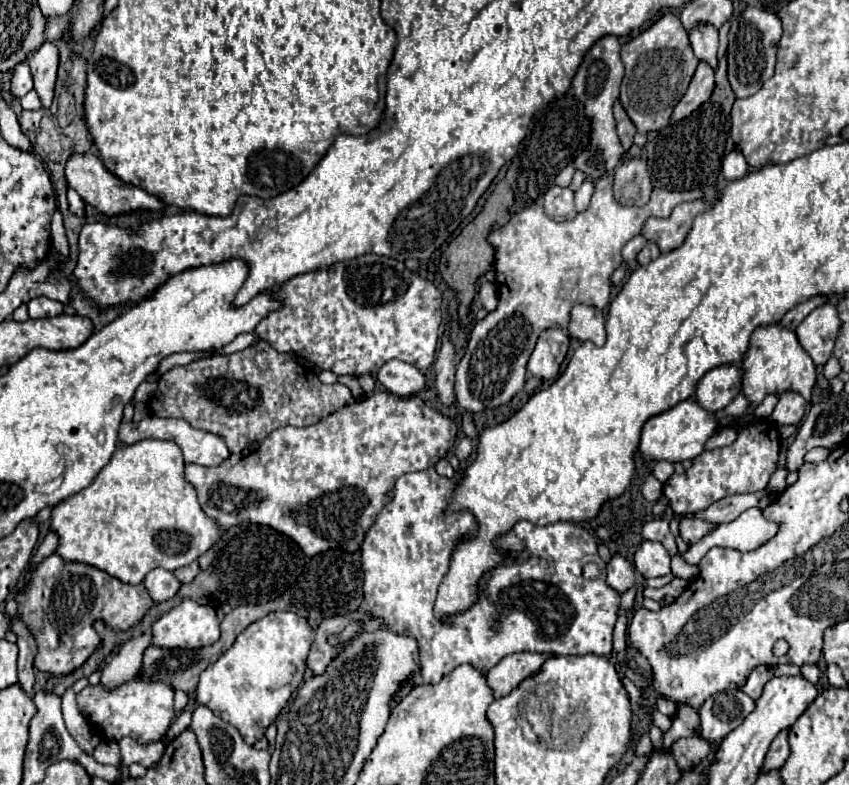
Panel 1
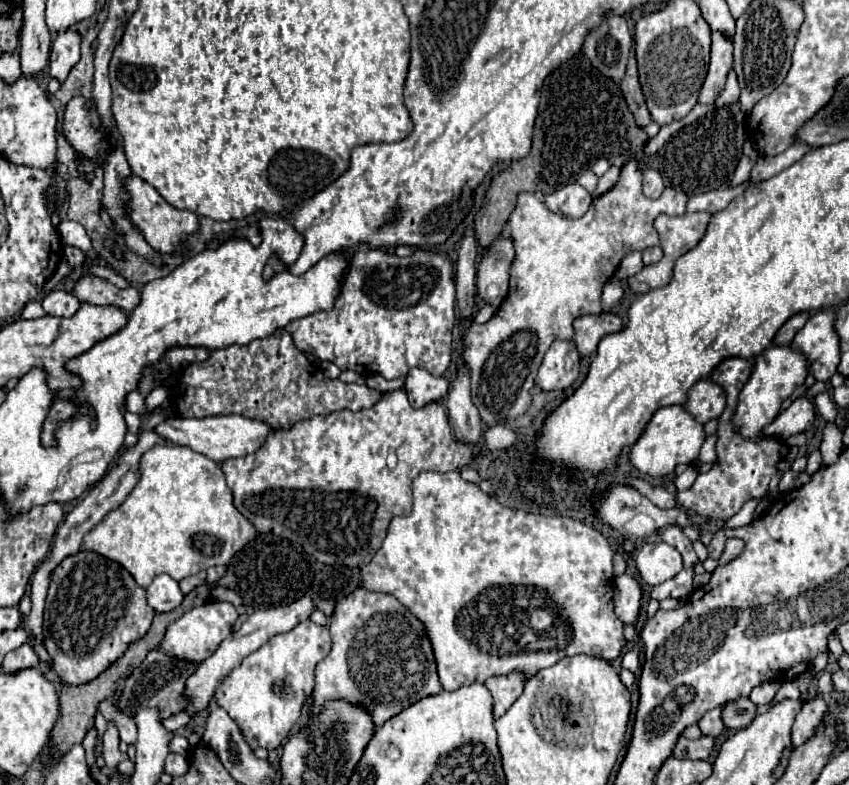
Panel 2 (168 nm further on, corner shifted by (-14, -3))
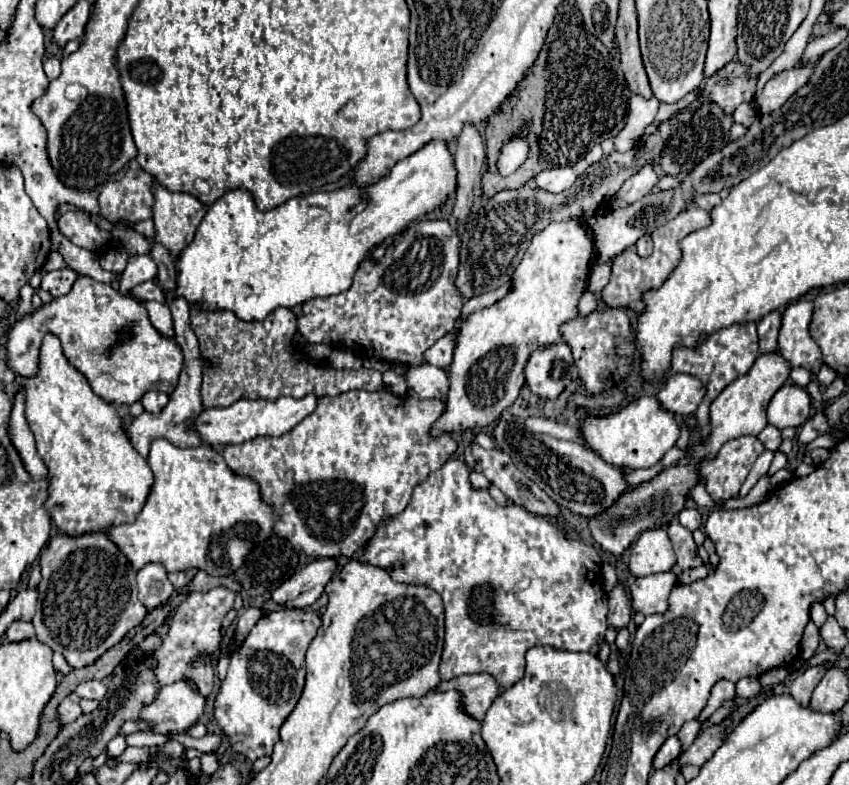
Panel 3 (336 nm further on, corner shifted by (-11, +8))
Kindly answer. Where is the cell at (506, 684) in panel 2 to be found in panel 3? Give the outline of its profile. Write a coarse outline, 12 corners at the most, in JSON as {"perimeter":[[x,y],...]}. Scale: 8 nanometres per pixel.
{"perimeter":[[486,672],[442,682],[438,690],[464,694],[464,710],[484,720],[500,694],[498,682]]}

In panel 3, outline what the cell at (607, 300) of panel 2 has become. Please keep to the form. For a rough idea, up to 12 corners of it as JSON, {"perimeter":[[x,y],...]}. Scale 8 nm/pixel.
{"perimeter":[[586,290],[580,300],[580,314],[598,308],[598,296]]}

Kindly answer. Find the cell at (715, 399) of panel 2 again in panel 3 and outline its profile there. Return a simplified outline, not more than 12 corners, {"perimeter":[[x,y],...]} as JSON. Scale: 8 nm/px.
{"perimeter":[[670,374],[658,392],[676,416],[698,410],[706,394],[692,374]]}

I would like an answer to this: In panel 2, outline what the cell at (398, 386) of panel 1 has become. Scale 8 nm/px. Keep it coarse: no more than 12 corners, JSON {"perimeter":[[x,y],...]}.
{"perimeter":[[411,369],[405,391],[423,407],[447,395],[449,383],[425,369]]}

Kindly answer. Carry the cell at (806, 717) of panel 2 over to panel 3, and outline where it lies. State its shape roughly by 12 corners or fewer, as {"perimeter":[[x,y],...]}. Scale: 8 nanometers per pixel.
{"perimeter":[[824,666],[808,668],[792,682],[790,694],[808,706],[826,674]]}

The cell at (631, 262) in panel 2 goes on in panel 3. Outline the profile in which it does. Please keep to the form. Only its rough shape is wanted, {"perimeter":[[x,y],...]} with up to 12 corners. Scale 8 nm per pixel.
{"perimeter":[[612,262],[598,264],[588,276],[588,290],[602,292],[610,280]]}

